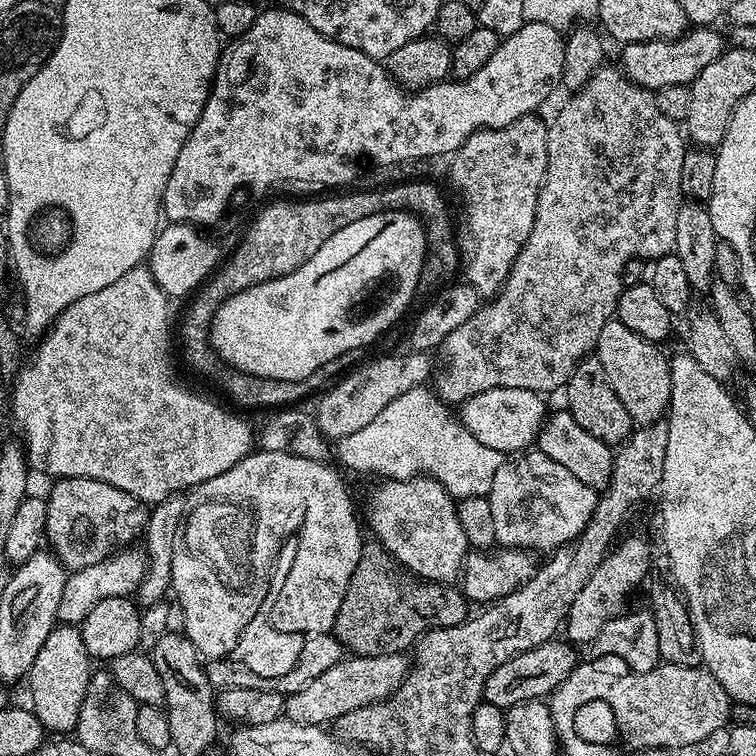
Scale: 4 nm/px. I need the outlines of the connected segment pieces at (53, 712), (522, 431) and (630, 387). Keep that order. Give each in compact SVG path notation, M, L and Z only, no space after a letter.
M57 623L50 630L50 638L42 642L42 650L38 650L38 658L34 658L34 666L30 666L26 677L28 696L33 714L42 722L49 733L68 734L78 722L78 714L82 710L82 698L86 698L86 686L94 671L94 661L88 655L86 642L82 642L82 634L75 624Z
M495 388L482 390L465 404L459 405L458 419L470 434L482 442L482 446L490 446L490 450L498 450L505 454L520 454L537 441L546 419L543 397L534 391L517 388Z
M611 319L602 326L602 334L598 334L598 342L594 355L602 362L602 370L606 370L606 379L622 398L622 406L630 414L633 425L643 426L655 424L668 411L670 402L670 360L659 352L657 345L650 340L643 340L634 330L626 330L618 319Z

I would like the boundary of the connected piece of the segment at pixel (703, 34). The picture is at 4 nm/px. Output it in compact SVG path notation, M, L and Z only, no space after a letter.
M696 26L687 34L679 36L676 40L647 40L646 42L634 42L633 44L623 45L619 49L620 61L619 67L625 76L638 86L655 90L662 86L678 86L679 84L691 85L694 78L698 78L698 74L702 74L702 70L706 70L706 66L710 66L710 62L714 62L714 58L718 58L726 50L726 40L723 35L716 33L717 29L712 26Z

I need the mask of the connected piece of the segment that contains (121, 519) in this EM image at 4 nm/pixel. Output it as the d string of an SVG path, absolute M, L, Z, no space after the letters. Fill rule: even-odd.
M61 476L53 484L56 485L46 492L48 505L44 535L47 547L65 569L77 572L86 566L94 566L94 562L102 562L106 557L119 552L121 548L135 545L143 537L149 509L141 504L138 498L134 498L134 494L126 494L126 490L118 490L101 480L77 476Z

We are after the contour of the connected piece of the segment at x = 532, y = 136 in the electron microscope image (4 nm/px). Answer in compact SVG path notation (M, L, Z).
M540 114L523 116L505 128L483 128L470 138L451 157L452 169L448 176L464 203L464 221L458 224L456 242L460 245L460 267L463 279L481 297L491 298L506 282L530 230L534 226L534 214L538 206L538 194L548 165L548 124Z

